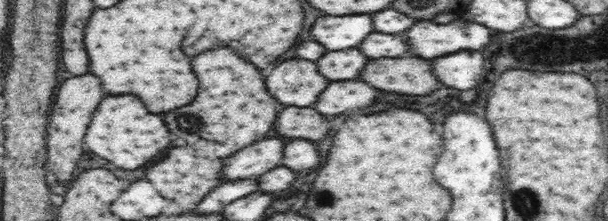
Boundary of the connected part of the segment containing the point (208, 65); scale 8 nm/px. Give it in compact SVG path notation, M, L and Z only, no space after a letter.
M207 50L195 56L191 66L199 80L199 92L191 104L175 108L163 116L169 132L189 144L195 144L201 138L215 142L217 146L213 150L217 158L231 156L237 150L267 136L277 116L279 104L267 94L263 76L255 66L241 60L231 50Z

